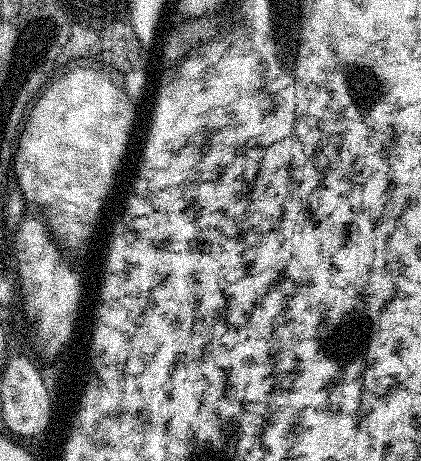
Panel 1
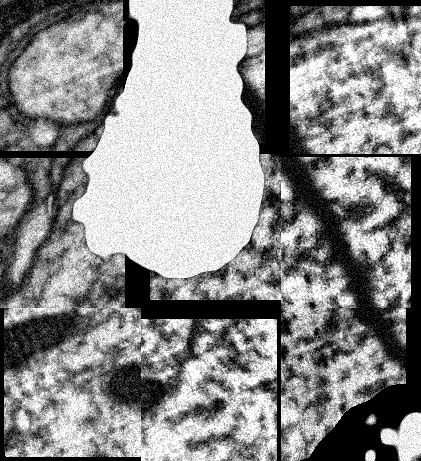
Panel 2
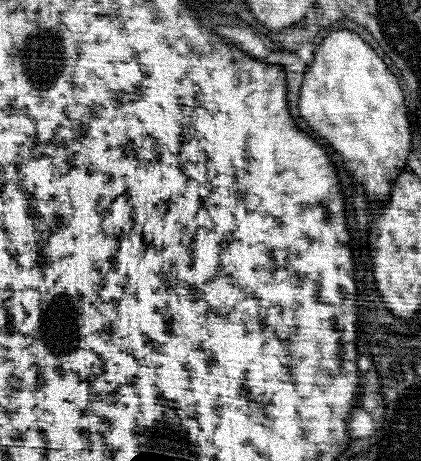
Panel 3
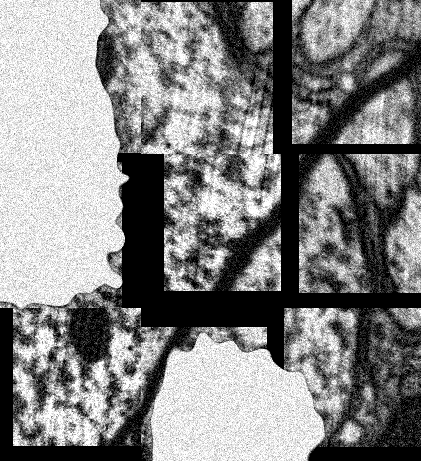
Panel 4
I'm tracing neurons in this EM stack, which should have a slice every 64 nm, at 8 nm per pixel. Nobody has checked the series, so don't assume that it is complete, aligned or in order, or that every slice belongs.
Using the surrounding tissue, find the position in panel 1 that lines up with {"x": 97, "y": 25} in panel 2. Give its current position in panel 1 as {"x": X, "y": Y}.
{"x": 39, "y": 158}

